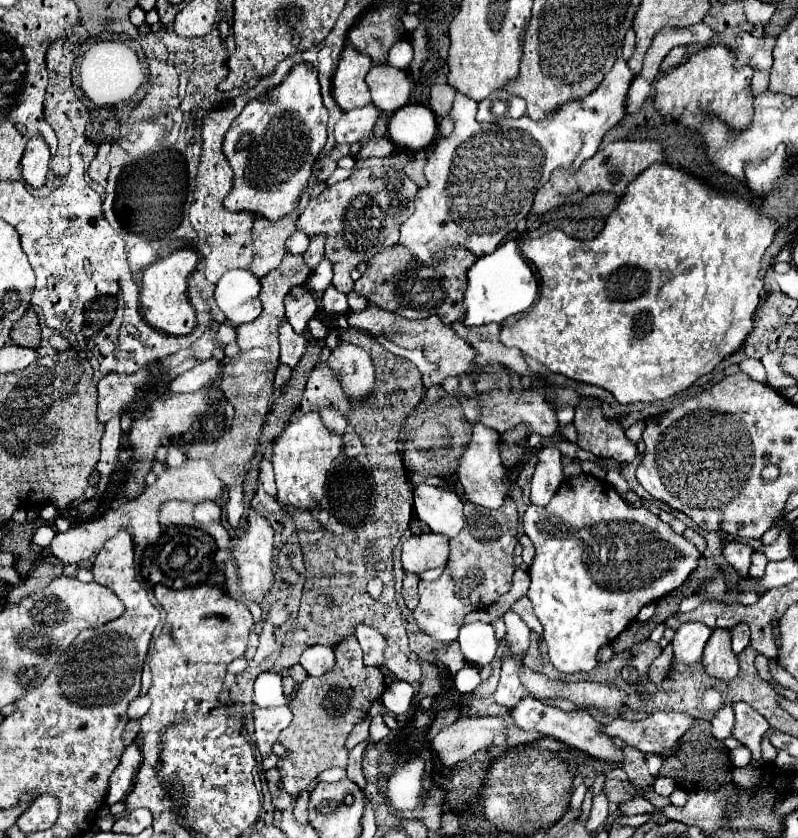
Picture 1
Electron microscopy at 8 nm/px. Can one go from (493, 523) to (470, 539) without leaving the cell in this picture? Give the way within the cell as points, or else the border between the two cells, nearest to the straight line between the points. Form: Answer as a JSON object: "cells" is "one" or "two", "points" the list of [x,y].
{"cells":"one","points":[[466,532]]}

